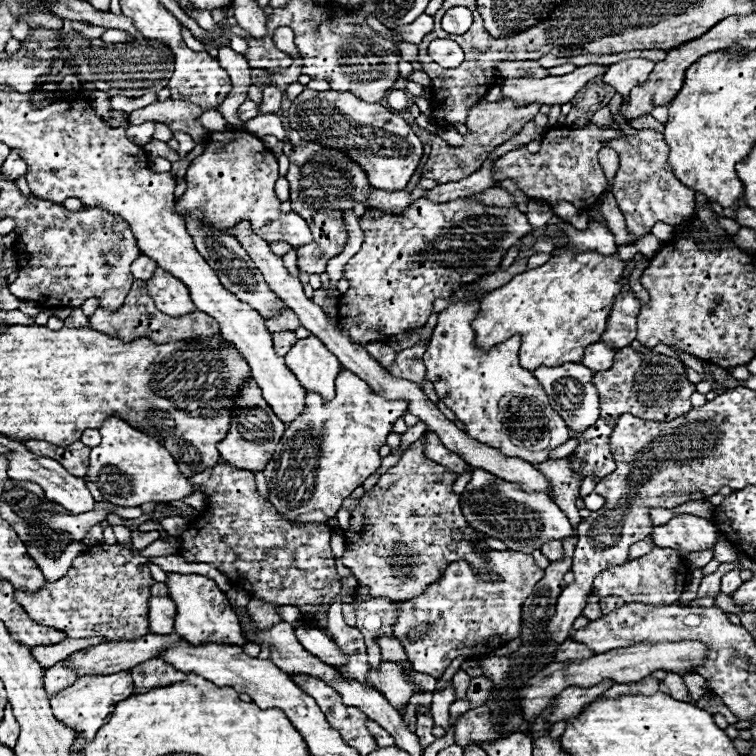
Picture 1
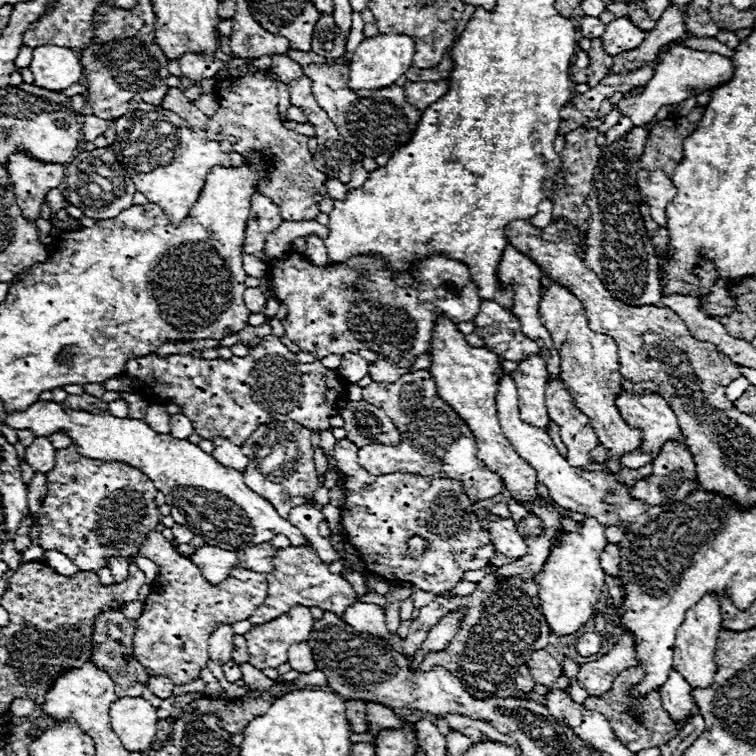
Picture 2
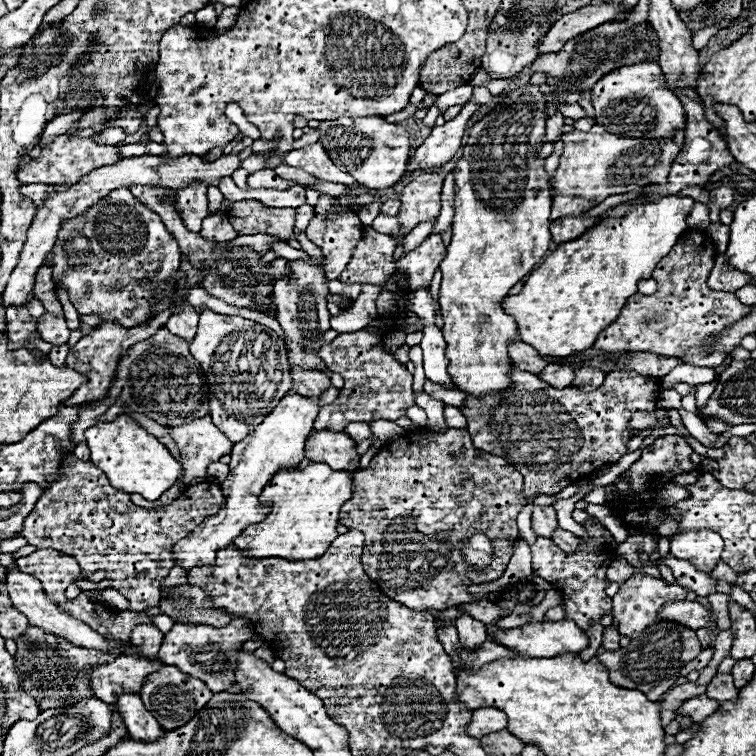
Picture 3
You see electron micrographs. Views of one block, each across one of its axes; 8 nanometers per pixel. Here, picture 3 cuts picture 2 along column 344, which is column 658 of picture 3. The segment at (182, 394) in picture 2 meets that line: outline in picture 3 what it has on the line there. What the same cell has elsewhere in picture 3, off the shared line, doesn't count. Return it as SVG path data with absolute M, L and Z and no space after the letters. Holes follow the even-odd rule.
M524 370L510 372L510 388L498 394L468 396L460 406L460 412L466 416L466 430L472 434L474 446L478 450L490 452L508 460L518 472L526 478L524 498L530 500L536 492L540 494L558 494L574 480L584 474L590 474L606 464L618 462L626 454L626 444L632 438L632 432L626 428L630 416L638 410L654 410L660 394L660 382L636 372L610 372L604 378L604 384L594 392L580 392L578 388L550 388L542 384L538 376Z

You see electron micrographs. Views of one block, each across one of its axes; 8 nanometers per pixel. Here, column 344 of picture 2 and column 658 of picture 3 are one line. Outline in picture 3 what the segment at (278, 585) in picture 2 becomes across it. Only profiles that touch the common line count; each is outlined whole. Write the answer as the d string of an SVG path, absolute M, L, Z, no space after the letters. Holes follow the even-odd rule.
M634 574L632 578L628 578L618 594L612 598L614 604L614 612L612 616L618 620L618 632L620 636L628 636L628 638L638 638L646 628L650 628L650 624L656 622L656 614L658 608L662 608L662 604L670 601L685 600L686 590L680 586L666 586L662 580L652 578L652 576L642 576L642 574Z

